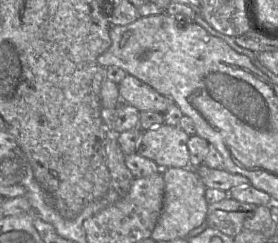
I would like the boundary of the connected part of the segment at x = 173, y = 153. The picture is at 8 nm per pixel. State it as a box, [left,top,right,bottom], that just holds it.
[137,123,191,169]

